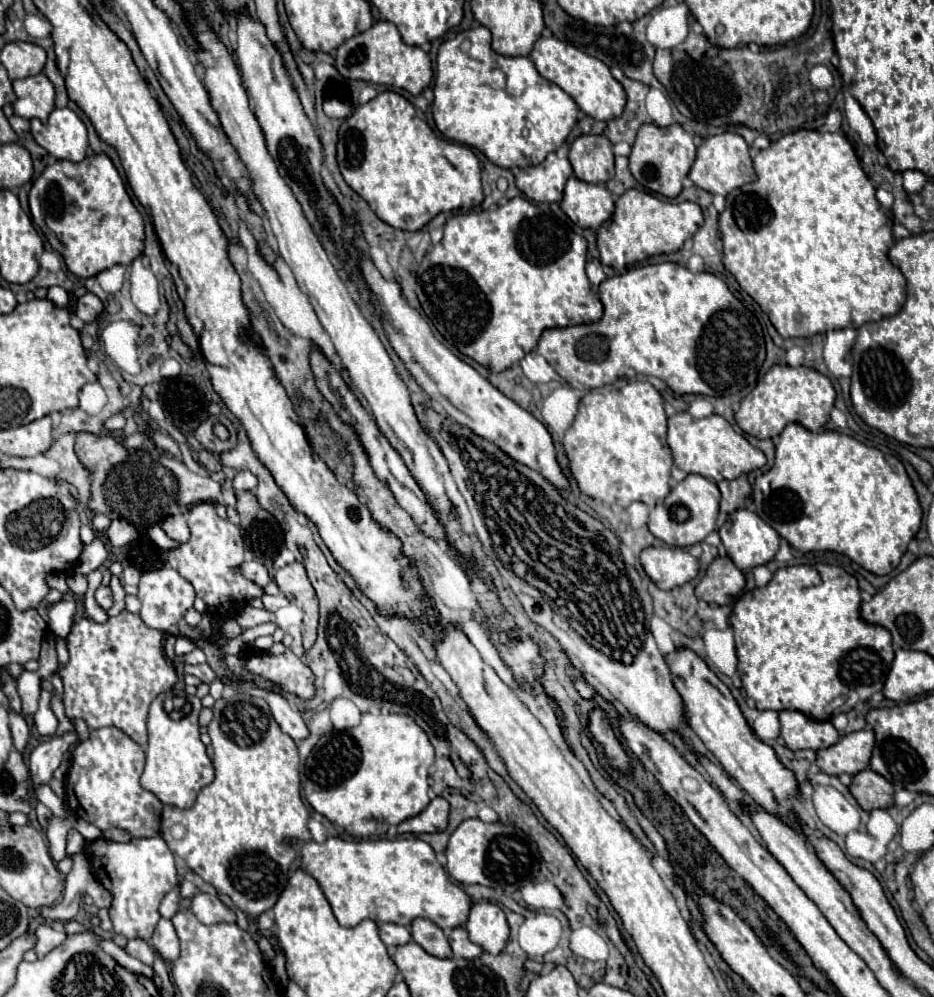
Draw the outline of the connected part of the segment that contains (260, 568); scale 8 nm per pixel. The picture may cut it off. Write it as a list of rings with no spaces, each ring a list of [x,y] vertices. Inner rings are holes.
[[[246,561],[246,563],[242,565],[242,573],[244,573],[250,581],[258,583],[260,587],[266,587],[266,583],[270,581],[266,565],[260,563],[260,561]]]

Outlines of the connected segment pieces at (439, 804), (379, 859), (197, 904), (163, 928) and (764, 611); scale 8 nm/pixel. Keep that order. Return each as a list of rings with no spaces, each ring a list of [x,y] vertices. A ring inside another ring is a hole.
[[[436,797],[430,801],[430,805],[418,813],[416,817],[406,819],[404,823],[398,825],[398,833],[440,833],[446,829],[448,825],[448,811],[450,811],[450,803],[442,797]]]
[[[330,837],[324,843],[292,843],[302,857],[304,869],[320,883],[342,927],[354,927],[364,919],[372,919],[378,925],[412,925],[414,919],[424,917],[440,929],[452,931],[468,921],[472,907],[470,895],[450,881],[434,849],[422,839],[344,841]]]
[[[200,893],[200,895],[192,897],[192,911],[206,925],[236,923],[236,919],[238,919],[236,911],[232,907],[224,905],[216,895],[208,895],[208,893]]]
[[[160,919],[150,943],[164,961],[176,961],[180,957],[180,941],[170,919]]]
[[[808,565],[782,567],[766,587],[748,591],[738,599],[730,615],[730,625],[736,637],[738,673],[746,695],[754,699],[758,709],[796,709],[808,717],[826,721],[836,711],[846,713],[854,709],[858,701],[866,701],[872,693],[882,691],[884,667],[888,677],[894,659],[892,635],[882,625],[866,623],[860,617],[860,603],[862,599],[856,577],[842,567],[834,567],[832,575],[826,577],[820,575],[816,567]]]

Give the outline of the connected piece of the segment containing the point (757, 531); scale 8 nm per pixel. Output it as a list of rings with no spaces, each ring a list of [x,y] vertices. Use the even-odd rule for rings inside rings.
[[[748,509],[734,511],[718,533],[738,569],[752,569],[772,561],[780,545],[780,535]]]

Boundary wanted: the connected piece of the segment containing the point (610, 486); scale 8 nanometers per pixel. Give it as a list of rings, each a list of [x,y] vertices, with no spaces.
[[[634,381],[624,389],[608,393],[588,393],[564,435],[564,449],[580,491],[592,499],[620,507],[642,501],[652,507],[670,493],[670,467],[674,459],[666,443],[664,399],[648,381]]]

